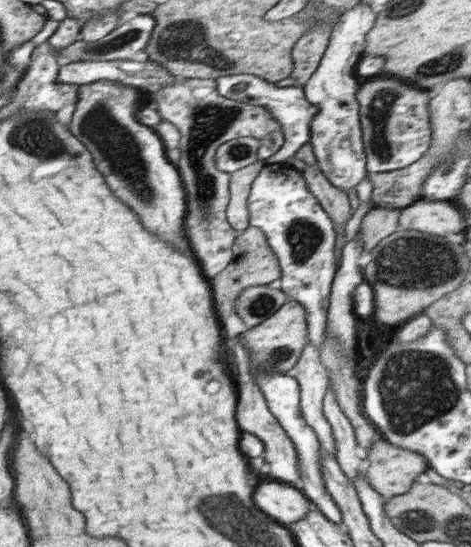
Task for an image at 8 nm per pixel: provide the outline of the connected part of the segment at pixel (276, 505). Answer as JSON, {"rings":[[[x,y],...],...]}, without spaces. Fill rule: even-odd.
{"rings":[[[260,483],[260,489],[256,489],[256,505],[280,523],[294,523],[311,513],[310,501],[303,491],[289,484]]]}

